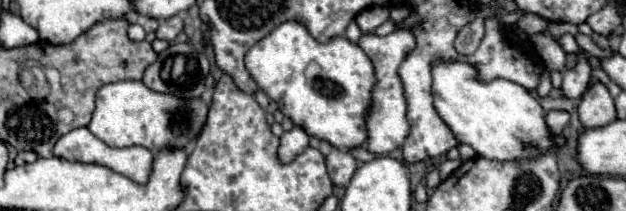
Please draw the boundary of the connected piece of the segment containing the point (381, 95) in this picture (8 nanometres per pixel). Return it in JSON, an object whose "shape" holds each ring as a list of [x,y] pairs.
{"shape":[[[396,30],[388,36],[376,36],[376,34],[362,34],[358,40],[358,46],[368,54],[368,58],[374,64],[376,70],[376,86],[374,86],[374,104],[368,114],[368,142],[366,148],[376,154],[388,154],[394,148],[402,146],[406,136],[410,134],[410,124],[406,120],[406,96],[404,86],[398,74],[400,64],[406,60],[406,56],[414,50],[416,40],[410,30]]]}

